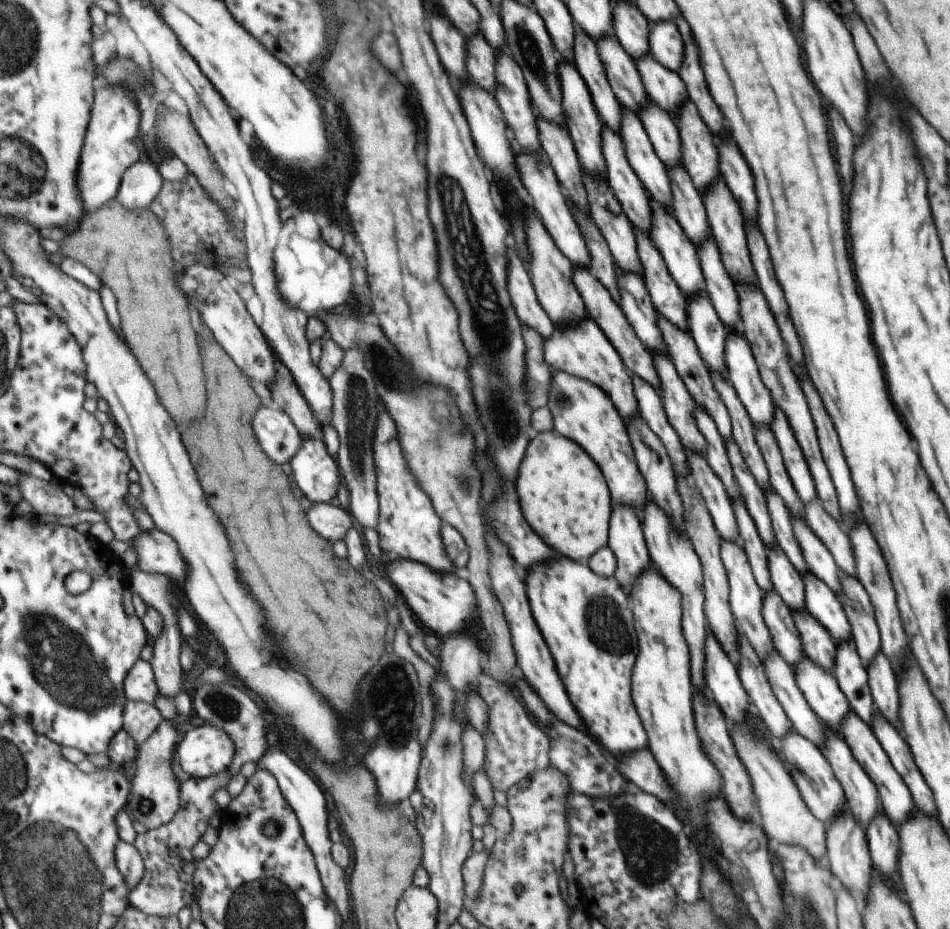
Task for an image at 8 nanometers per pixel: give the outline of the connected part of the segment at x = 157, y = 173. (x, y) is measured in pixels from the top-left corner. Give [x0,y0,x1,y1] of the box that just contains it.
[119,160,165,209]

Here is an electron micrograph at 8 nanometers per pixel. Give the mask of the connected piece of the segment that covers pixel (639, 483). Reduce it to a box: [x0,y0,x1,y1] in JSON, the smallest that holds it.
[546,371,647,512]

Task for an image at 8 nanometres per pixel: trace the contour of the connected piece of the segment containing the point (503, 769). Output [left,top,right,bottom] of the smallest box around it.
[478,679,550,793]

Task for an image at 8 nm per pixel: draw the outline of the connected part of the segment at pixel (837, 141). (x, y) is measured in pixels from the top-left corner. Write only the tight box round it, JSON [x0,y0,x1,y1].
[829,108,853,184]

